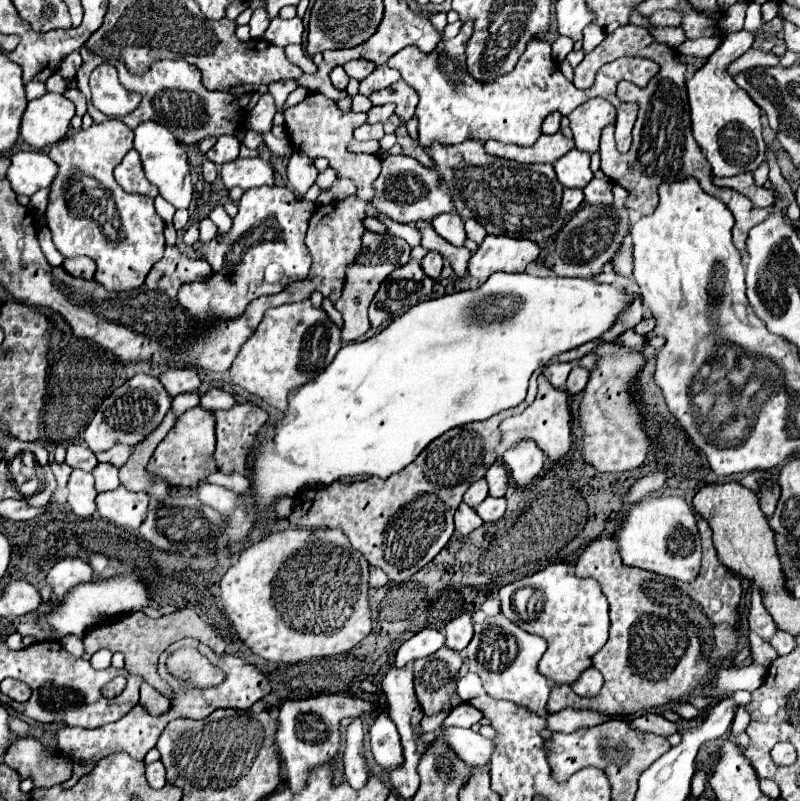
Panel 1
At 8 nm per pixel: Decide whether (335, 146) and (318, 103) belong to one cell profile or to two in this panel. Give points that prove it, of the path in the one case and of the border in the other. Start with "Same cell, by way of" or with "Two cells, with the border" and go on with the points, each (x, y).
Same cell, by way of (328, 138)

